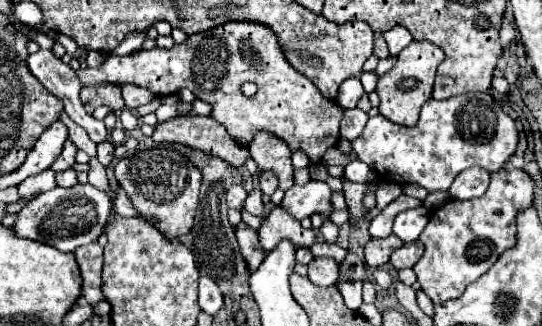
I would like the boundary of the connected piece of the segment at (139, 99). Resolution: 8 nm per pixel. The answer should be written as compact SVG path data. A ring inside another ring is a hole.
M122 85L122 97L128 109L136 109L148 101L152 101L156 95L148 93L146 89L138 87L138 85Z

